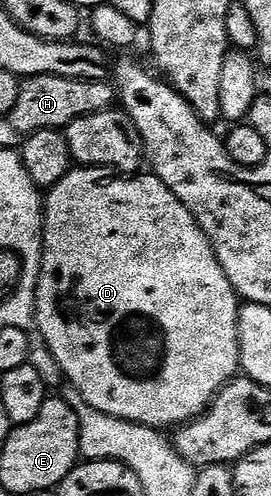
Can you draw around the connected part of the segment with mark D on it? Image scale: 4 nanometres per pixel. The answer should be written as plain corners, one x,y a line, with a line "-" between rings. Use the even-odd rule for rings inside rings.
83,166
70,169
59,184
48,187
43,198
45,216
45,244
41,248
41,275
37,281
37,328
41,333
51,356
59,364
62,375
68,385
82,393
87,404
99,412
119,417
137,425
150,426
157,431
164,431
164,426
176,428
205,413
217,397
219,391
228,382
238,377
241,365
239,352
239,312
241,306
223,264
215,256
211,240
199,228
199,224
187,212
187,208
152,172
141,172
136,176
116,176
110,182
97,182
98,167

